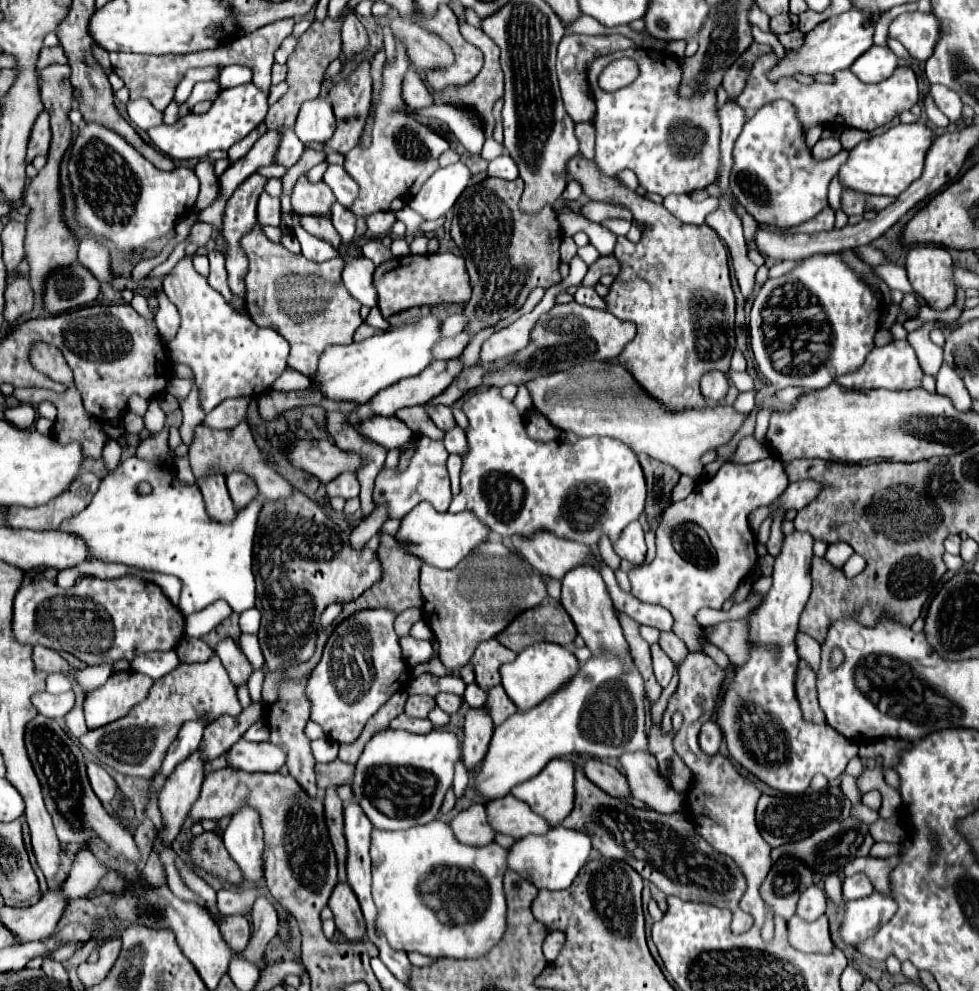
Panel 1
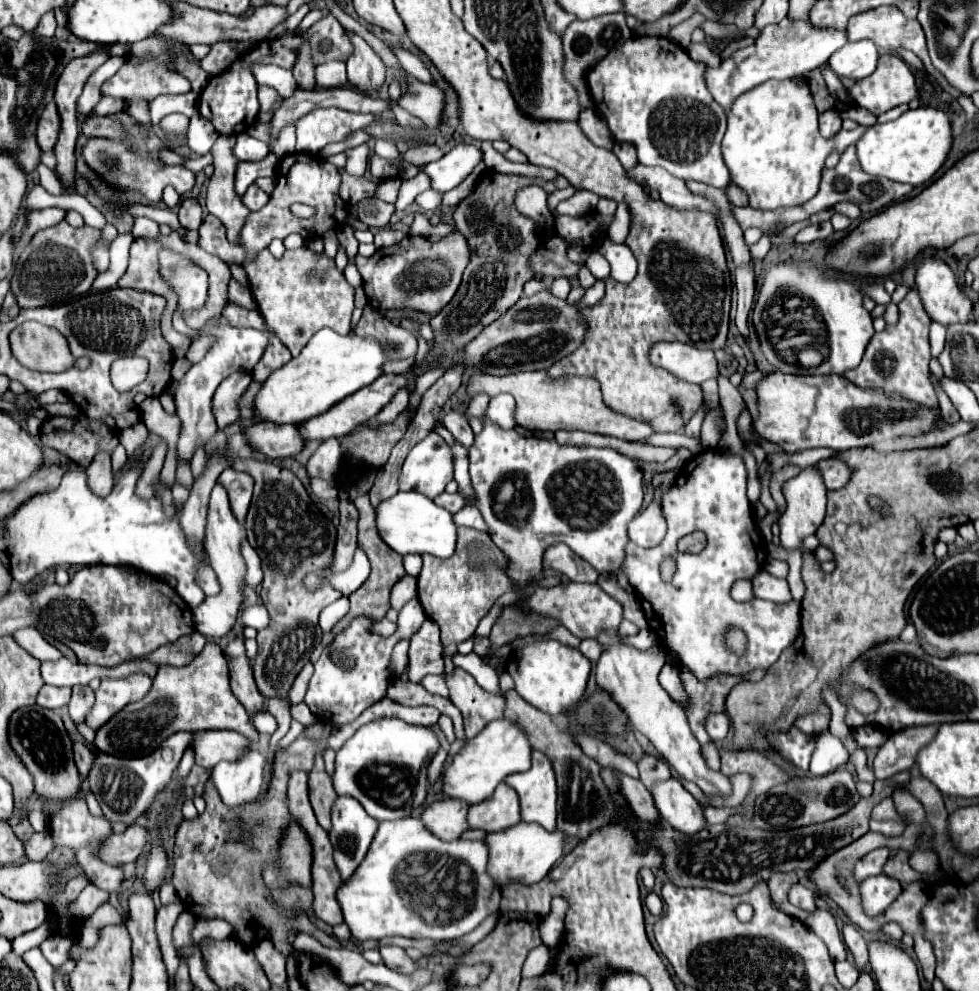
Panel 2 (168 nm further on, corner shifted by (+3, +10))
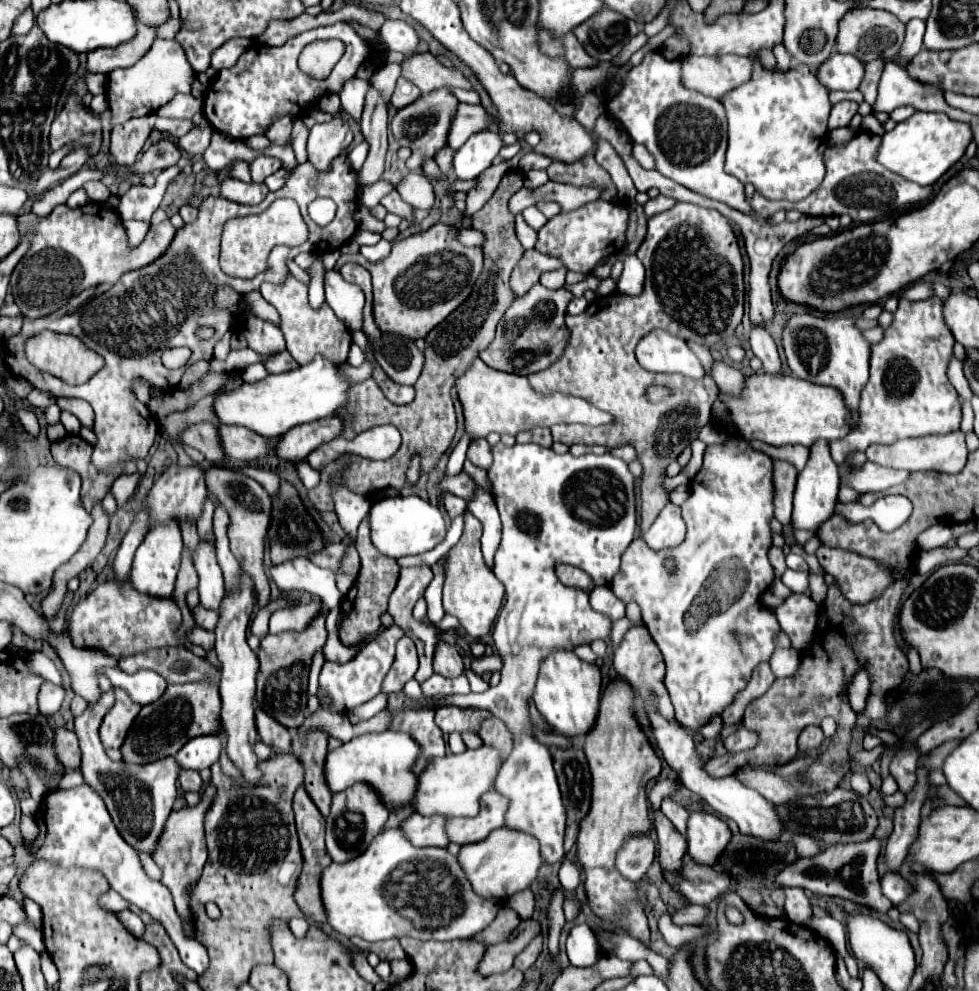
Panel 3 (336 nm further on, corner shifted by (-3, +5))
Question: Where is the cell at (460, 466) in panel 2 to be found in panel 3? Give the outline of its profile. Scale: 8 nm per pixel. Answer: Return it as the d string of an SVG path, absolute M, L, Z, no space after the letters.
M476 486L472 498L466 500L466 510L470 514L474 514L484 526L482 552L484 552L484 560L488 562L488 566L492 566L492 558L494 558L496 546L500 542L500 530L502 530L494 498L482 486Z

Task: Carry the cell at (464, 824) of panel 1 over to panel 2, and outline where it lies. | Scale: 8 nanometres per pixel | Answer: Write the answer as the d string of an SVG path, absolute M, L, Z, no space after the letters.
M440 799L424 809L420 821L442 841L454 841L468 829L468 805L458 799Z

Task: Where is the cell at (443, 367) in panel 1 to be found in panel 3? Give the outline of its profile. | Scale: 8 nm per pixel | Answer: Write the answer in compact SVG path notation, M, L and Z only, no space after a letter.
M340 416L322 418L316 422L308 422L304 426L296 426L288 430L284 438L278 438L276 456L284 460L302 460L310 452L314 452L320 444L342 436L346 426L348 426L348 420Z

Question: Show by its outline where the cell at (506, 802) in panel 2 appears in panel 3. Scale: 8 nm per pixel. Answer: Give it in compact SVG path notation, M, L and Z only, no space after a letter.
M488 792L482 798L480 812L474 818L450 818L448 836L456 844L472 844L484 840L492 830L504 826L508 812L508 798L498 792Z

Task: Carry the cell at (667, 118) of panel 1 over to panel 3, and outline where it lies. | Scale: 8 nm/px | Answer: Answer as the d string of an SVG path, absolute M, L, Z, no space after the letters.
M658 50L648 52L642 62L626 74L620 90L606 100L606 110L622 124L632 142L646 146L660 174L698 194L752 214L744 198L742 182L724 170L728 144L726 110L720 100L684 88L680 60L668 60Z

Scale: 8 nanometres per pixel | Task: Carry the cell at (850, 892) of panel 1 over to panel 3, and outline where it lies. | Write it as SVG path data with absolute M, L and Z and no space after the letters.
M924 768L916 770L918 774L918 784L916 790L912 794L906 796L906 804L902 808L896 808L894 814L894 832L890 834L888 842L886 842L886 856L884 856L884 864L888 870L898 872L908 848L916 842L918 838L918 826L920 826L920 808L924 804L924 796L928 790L928 772Z

